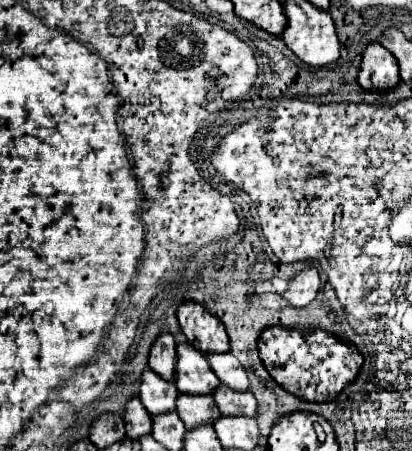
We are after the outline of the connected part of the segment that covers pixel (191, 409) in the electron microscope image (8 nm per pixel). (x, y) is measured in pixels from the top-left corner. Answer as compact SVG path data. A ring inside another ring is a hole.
M179 395L177 415L189 431L199 425L213 425L221 417L213 395Z

